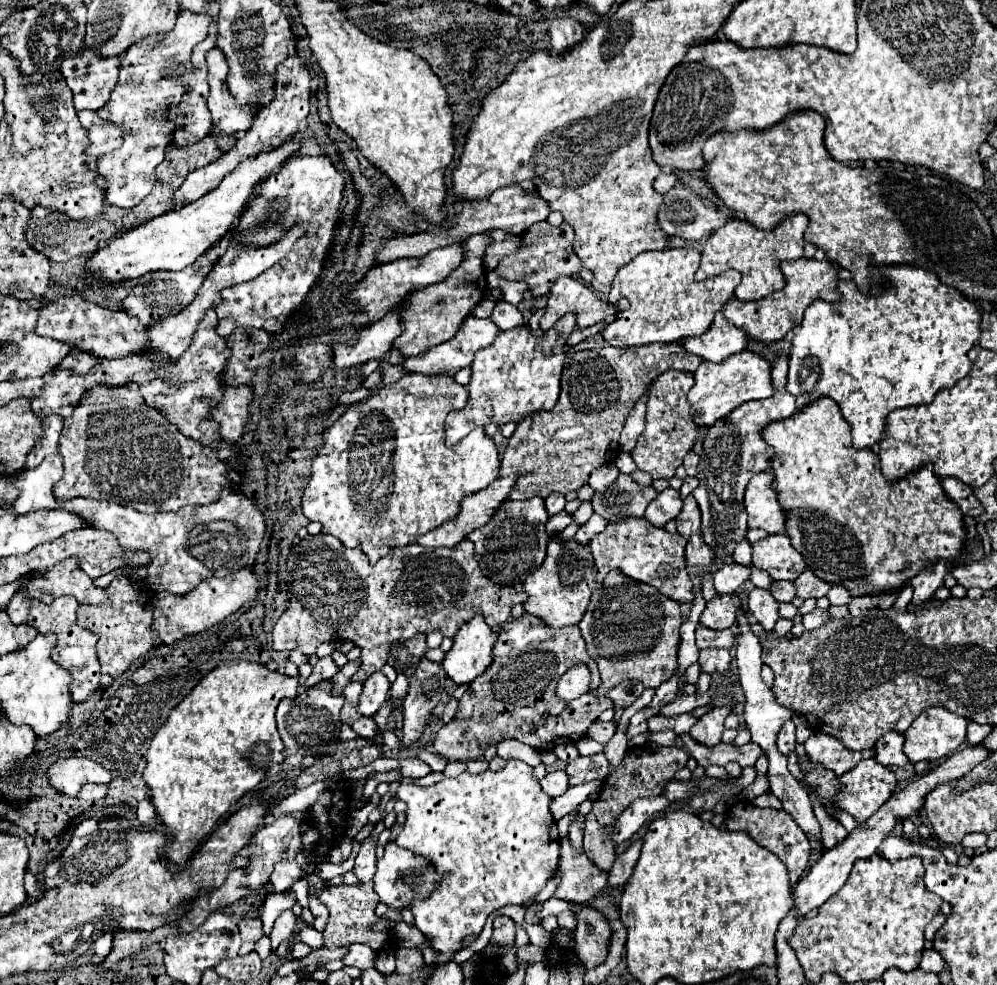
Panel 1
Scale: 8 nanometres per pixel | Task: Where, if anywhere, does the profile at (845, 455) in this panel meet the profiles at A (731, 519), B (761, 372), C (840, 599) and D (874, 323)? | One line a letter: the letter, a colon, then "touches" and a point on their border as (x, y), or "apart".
A: touches (765, 440)
B: apart
C: touches (845, 588)
D: touches (843, 417)

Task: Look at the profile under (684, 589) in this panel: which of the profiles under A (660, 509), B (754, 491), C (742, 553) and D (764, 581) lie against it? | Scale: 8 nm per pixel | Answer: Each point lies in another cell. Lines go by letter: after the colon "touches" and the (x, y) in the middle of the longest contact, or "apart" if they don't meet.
A: touches (652, 523)
B: apart
C: apart
D: apart

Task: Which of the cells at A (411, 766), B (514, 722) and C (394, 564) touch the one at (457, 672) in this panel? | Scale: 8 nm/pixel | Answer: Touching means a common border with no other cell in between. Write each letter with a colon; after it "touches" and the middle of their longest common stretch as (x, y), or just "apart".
A: apart
B: touches (489, 664)
C: touches (470, 619)

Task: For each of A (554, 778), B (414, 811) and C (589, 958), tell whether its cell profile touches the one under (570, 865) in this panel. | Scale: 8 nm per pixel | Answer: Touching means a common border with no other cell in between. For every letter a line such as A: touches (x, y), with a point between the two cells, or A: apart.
A: apart
B: touches (559, 853)
C: touches (585, 905)

